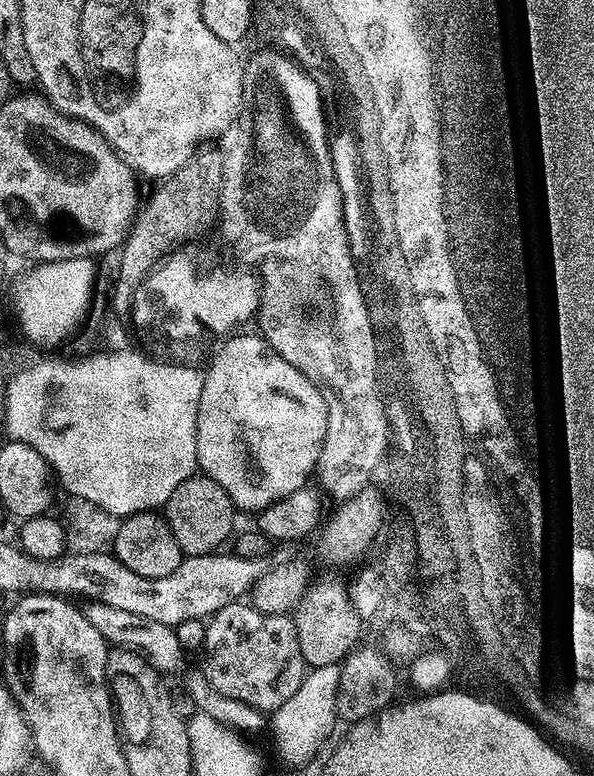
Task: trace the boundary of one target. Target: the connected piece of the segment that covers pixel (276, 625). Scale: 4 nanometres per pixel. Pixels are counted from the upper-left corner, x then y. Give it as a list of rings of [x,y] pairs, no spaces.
[[[227,604],[217,607],[207,617],[204,641],[198,653],[198,659],[200,659],[198,671],[210,690],[214,690],[219,697],[231,701],[231,705],[241,704],[241,707],[267,713],[268,708],[274,706],[274,702],[282,702],[282,698],[290,694],[298,679],[298,671],[296,672],[298,661],[294,654],[294,646],[290,644],[290,634],[280,616],[268,616],[265,613],[253,611],[248,606],[239,608],[236,604]]]

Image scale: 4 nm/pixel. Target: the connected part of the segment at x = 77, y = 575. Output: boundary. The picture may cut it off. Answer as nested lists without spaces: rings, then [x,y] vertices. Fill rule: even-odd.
[[[111,551],[78,553],[76,555],[65,554],[57,560],[51,561],[50,568],[52,568],[53,574],[56,575],[58,583],[69,584],[70,587],[85,592],[85,597],[91,598],[93,601],[108,603],[110,606],[119,608],[119,610],[126,610],[131,614],[146,618],[147,621],[155,621],[158,625],[175,628],[178,622],[182,622],[186,618],[207,617],[225,599],[223,596],[235,586],[237,565],[231,559],[225,558],[223,560],[218,555],[181,555],[176,563],[172,565],[172,568],[166,570],[166,574],[154,578],[146,578],[126,570],[126,566],[122,566],[122,562],[118,562],[118,558],[112,555]]]

